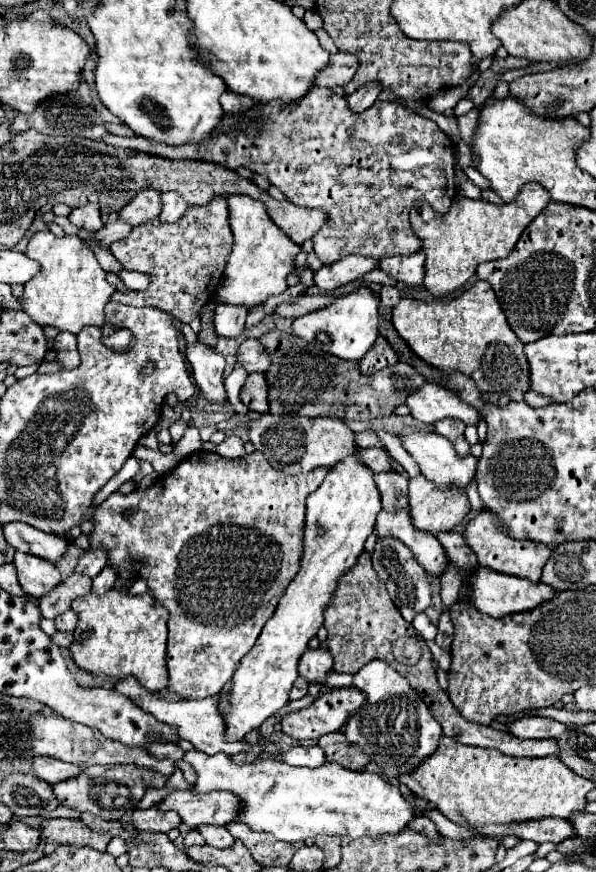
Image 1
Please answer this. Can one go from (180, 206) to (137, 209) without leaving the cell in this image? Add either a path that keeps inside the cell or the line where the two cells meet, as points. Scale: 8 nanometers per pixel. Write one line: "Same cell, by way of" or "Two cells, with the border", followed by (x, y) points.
Two cells, with the border (158, 218), (162, 211), (162, 201), (160, 194)

